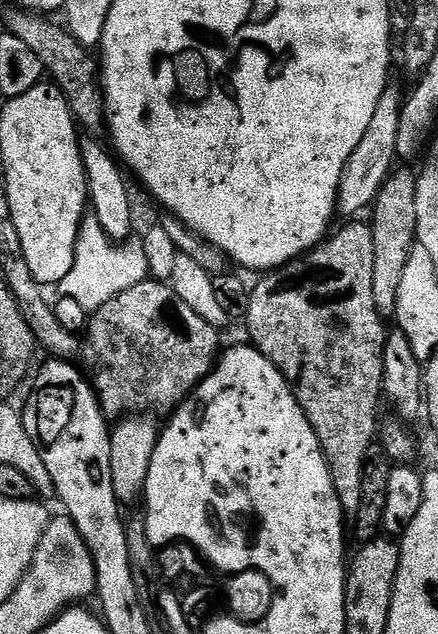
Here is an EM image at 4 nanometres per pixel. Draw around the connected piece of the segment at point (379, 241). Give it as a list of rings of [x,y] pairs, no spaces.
[[[395,169],[380,188],[372,207],[372,225],[376,244],[376,268],[372,270],[372,292],[376,296],[379,311],[393,311],[398,304],[400,284],[404,281],[404,268],[408,268],[408,256],[418,241],[416,224],[416,188],[418,179],[415,171]]]

